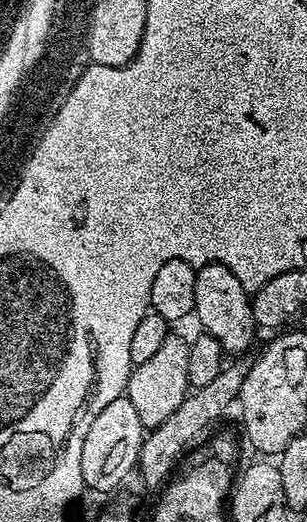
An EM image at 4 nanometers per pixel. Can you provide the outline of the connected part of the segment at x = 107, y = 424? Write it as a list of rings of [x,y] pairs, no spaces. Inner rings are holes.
[[[126,395],[113,399],[93,424],[89,426],[89,435],[85,435],[85,447],[81,451],[81,475],[88,490],[96,489],[107,493],[115,489],[130,473],[136,472],[139,463],[139,452],[143,446],[145,430],[137,415],[133,403]]]

